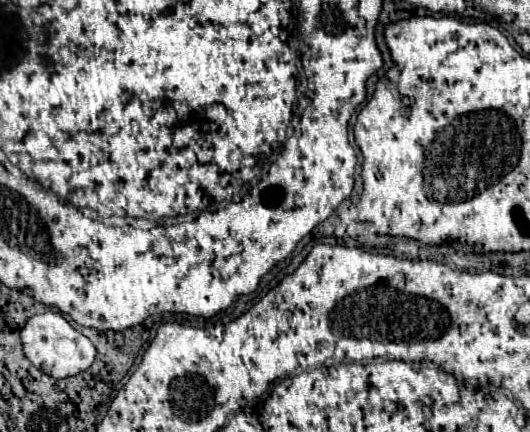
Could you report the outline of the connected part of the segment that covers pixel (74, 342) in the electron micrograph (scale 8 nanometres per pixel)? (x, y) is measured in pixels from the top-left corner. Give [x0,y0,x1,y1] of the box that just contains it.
[21,311,95,379]

